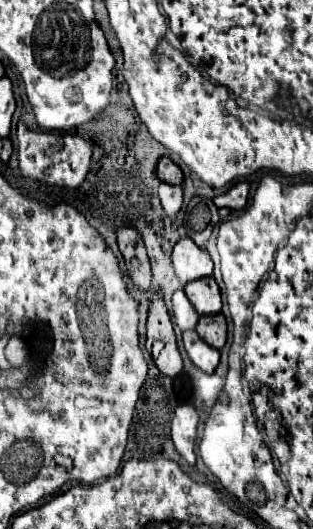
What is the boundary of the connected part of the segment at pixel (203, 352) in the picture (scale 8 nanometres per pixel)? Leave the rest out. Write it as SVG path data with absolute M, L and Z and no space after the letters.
M196 331L184 333L184 349L190 361L204 373L214 373L214 369L218 367L218 359L220 359L218 349L206 345L206 341L202 341Z

